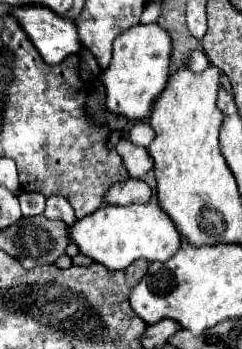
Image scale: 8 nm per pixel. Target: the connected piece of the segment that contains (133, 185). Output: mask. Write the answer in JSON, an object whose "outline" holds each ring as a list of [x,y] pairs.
{"outline":[[[128,180],[122,182],[120,186],[112,186],[112,190],[108,190],[108,198],[106,204],[132,204],[132,202],[150,202],[152,198],[152,190],[148,184],[144,184],[142,180]]]}

